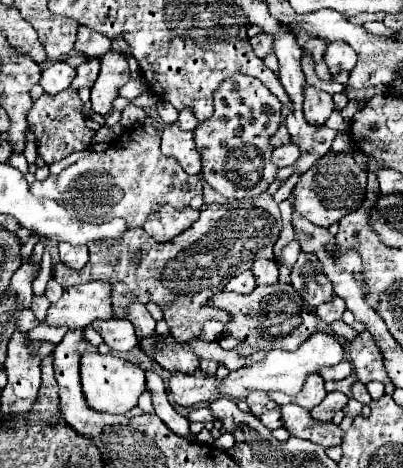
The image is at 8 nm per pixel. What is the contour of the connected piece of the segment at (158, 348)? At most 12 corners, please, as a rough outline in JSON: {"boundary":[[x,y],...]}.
{"boundary":[[169,336],[139,344],[169,372],[197,372],[199,358]]}

